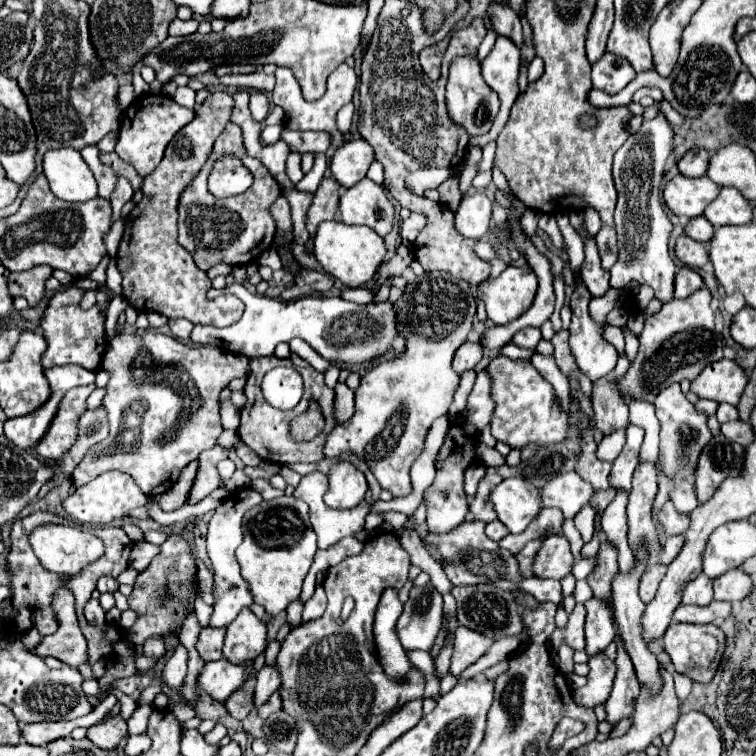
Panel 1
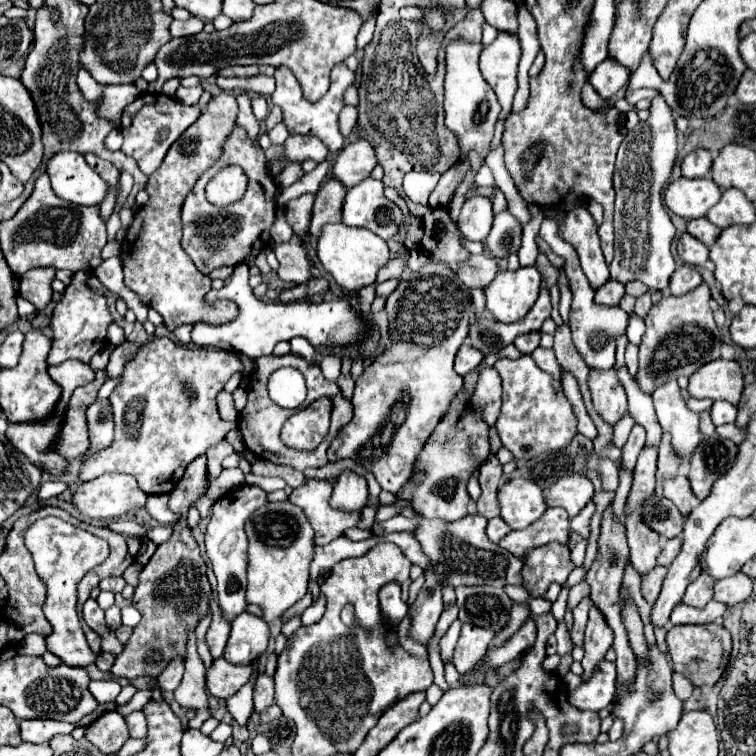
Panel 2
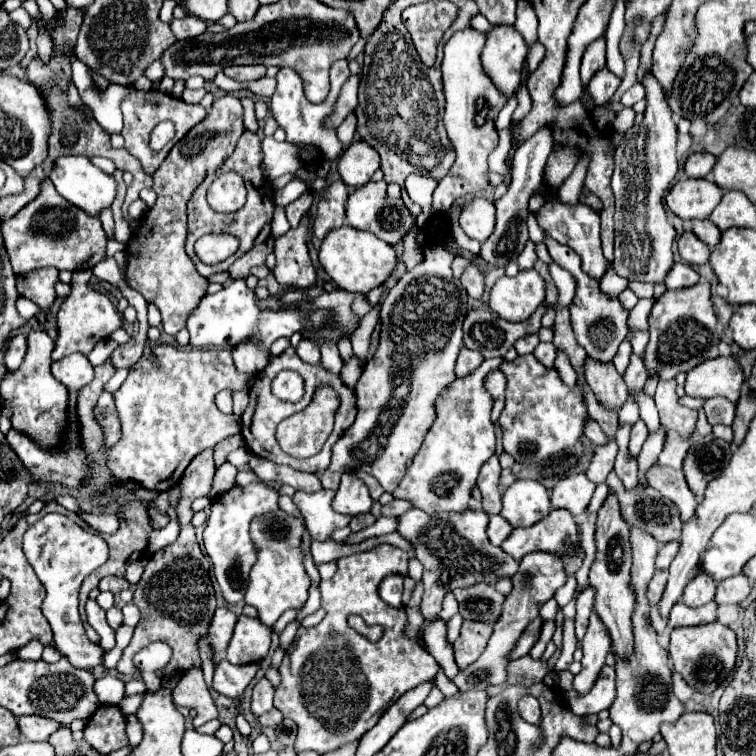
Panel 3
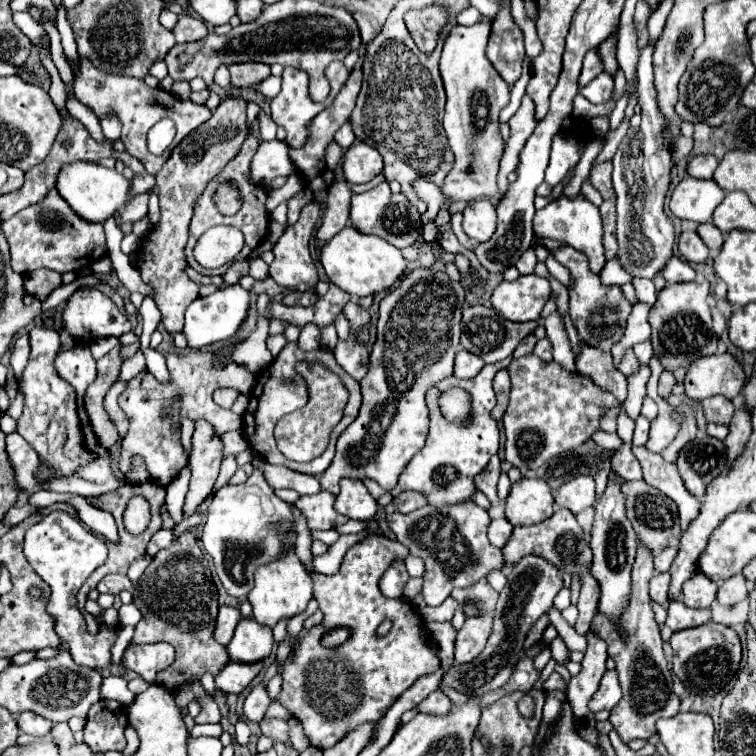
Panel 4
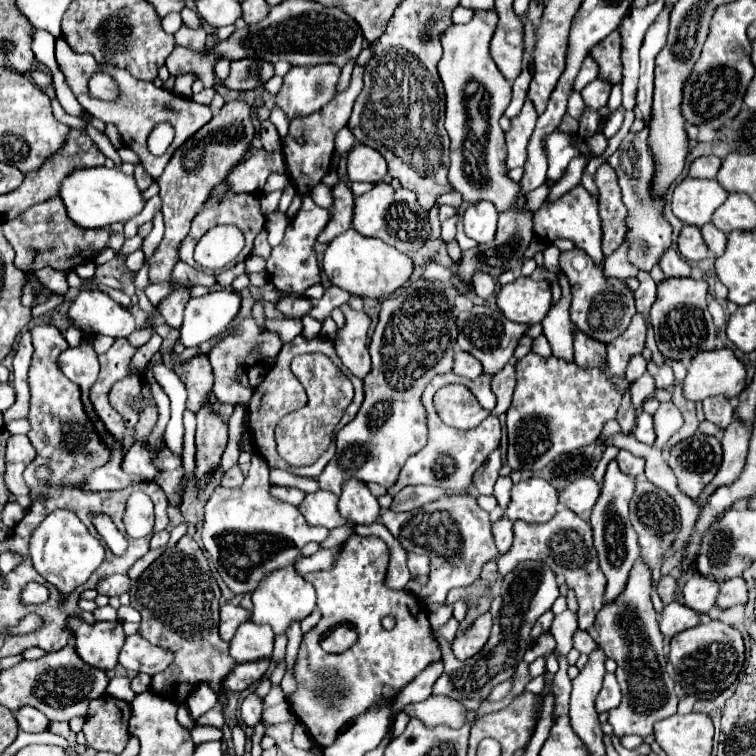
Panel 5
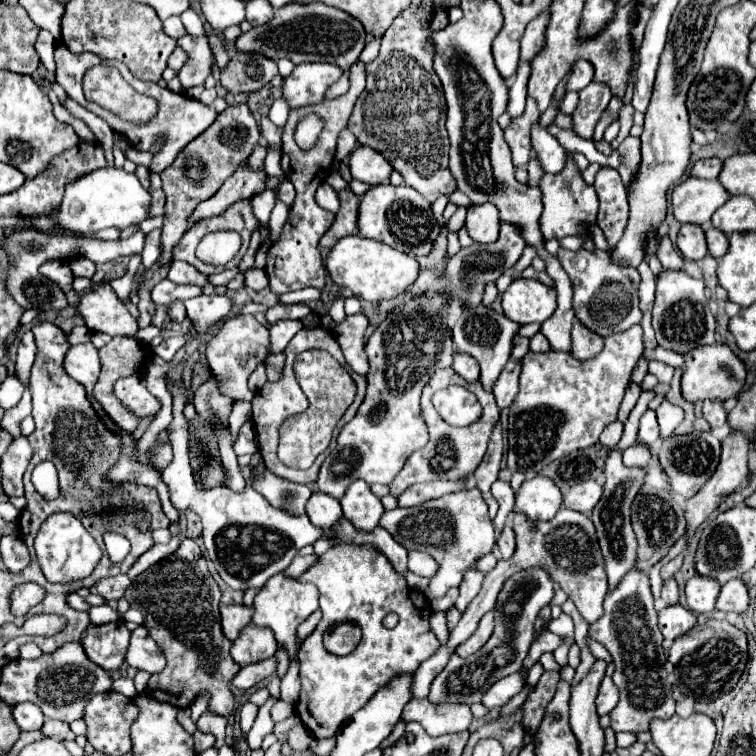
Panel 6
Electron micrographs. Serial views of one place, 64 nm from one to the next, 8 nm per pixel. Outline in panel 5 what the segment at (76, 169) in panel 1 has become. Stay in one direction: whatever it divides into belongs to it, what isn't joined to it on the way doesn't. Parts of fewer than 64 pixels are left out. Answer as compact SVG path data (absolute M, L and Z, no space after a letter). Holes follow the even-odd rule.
M106 166L78 168L76 172L70 172L64 178L64 184L60 186L60 198L68 210L70 220L74 220L82 228L108 228L114 222L130 220L144 208L134 178L126 176L118 168L106 168Z

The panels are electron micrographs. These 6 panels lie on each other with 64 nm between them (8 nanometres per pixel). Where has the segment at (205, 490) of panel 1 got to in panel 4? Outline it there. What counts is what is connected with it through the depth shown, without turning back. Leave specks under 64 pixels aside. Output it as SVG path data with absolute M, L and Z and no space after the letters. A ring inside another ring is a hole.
M226 432L222 436L222 444L224 444L224 456L248 450L248 440L244 438L242 432Z

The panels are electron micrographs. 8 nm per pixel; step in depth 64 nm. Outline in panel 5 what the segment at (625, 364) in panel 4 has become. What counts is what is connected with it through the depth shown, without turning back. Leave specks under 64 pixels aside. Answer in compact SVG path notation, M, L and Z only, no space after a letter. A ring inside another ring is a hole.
M640 354L632 356L632 360L628 362L628 368L626 368L626 378L628 378L628 382L634 382L634 380L640 378L644 372L646 372L646 360L644 360Z

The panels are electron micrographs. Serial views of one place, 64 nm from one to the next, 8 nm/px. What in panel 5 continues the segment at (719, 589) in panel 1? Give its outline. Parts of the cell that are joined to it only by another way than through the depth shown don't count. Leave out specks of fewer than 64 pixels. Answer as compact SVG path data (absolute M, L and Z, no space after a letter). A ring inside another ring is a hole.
M736 576L736 578L730 578L728 582L720 584L716 606L720 606L720 608L732 608L734 604L744 604L746 600L748 600L746 582L744 582L742 576Z

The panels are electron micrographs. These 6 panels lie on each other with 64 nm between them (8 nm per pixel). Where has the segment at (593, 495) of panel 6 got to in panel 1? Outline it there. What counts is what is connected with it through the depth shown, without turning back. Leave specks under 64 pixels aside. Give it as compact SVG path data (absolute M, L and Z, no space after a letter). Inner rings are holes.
M576 472L556 476L544 488L540 488L542 504L560 508L566 518L574 518L582 510L582 506L590 502L592 494L594 488L588 482L584 482Z

